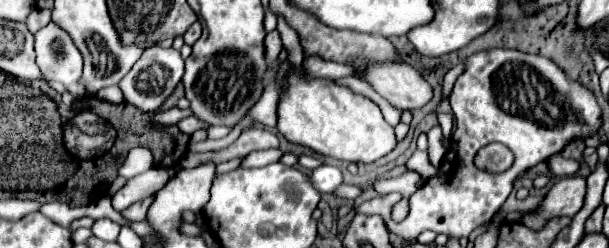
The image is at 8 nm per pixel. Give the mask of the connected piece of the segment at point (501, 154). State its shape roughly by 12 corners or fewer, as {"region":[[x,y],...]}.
{"region":[[502,144],[480,148],[474,164],[480,170],[502,172],[512,164],[512,152]]}

